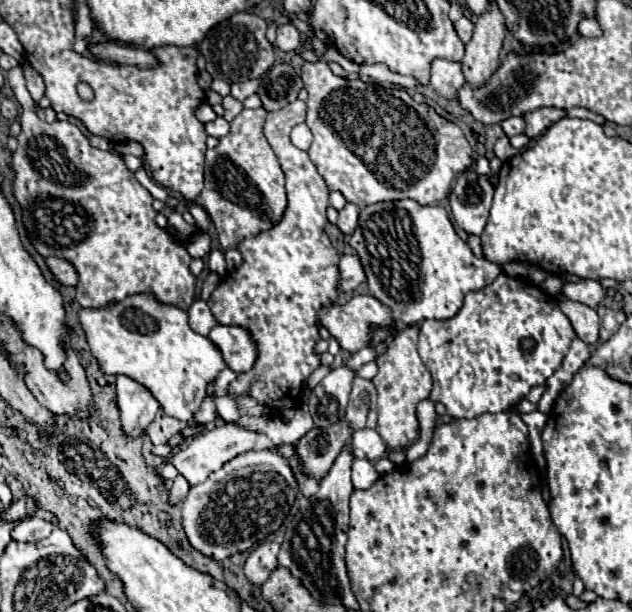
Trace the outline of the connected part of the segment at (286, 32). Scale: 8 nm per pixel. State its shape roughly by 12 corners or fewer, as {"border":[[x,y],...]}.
{"border":[[280,25],[276,45],[280,51],[296,51],[300,33],[292,25]]}

